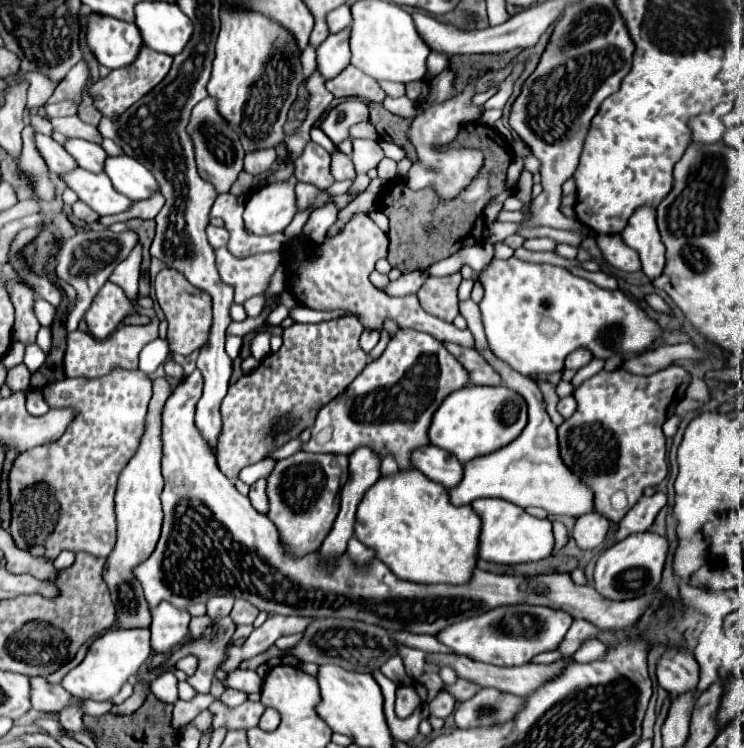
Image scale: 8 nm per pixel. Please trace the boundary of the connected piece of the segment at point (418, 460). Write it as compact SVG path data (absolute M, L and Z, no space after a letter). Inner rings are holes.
M425 446L413 452L413 464L419 472L435 482L441 482L447 490L455 488L455 484L463 480L463 464L437 446Z

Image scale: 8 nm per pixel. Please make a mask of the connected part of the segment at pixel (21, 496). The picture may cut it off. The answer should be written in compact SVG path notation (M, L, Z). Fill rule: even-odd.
M113 370L107 376L87 380L87 378L65 378L49 384L43 390L43 396L51 408L73 406L79 408L79 416L71 422L67 432L51 442L37 448L31 448L13 462L9 472L11 488L11 536L17 546L27 548L35 556L57 558L61 550L73 552L91 552L93 556L109 556L117 540L115 524L115 488L121 468L127 466L127 460L135 456L139 440L143 438L143 426L147 418L147 404L151 400L151 378L141 370Z

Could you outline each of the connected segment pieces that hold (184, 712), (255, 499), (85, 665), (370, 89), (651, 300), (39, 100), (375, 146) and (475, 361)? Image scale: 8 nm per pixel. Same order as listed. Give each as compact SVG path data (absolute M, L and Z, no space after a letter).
M199 694L197 698L193 698L191 702L181 702L177 700L175 702L175 710L173 710L173 720L171 720L171 726L173 730L177 732L183 724L191 722L201 710L205 710L209 704L213 704L215 698L211 694Z
M259 478L255 484L251 484L249 490L249 500L253 504L253 508L261 514L267 512L267 494L265 494L265 478Z
M111 630L105 636L97 638L83 662L73 668L61 682L61 686L71 692L75 698L83 698L83 700L95 700L95 702L103 702L103 700L113 700L113 696L121 690L121 686L127 682L129 676L137 674L139 668L143 666L143 662L147 660L147 656L151 654L151 640L149 640L149 632L147 630Z
M347 66L345 72L339 72L339 76L335 76L335 80L329 80L327 90L333 92L333 96L337 98L357 96L379 104L383 104L383 100L387 98L385 90L355 66Z
M649 294L645 300L647 300L647 304L649 304L655 312L659 312L659 314L671 314L671 308L667 306L667 302L665 302L661 296Z
M17 72L17 74L11 74L5 78L7 86L21 84L21 82L25 82L29 86L27 88L27 108L43 106L57 86L53 80L47 80L47 76L43 76L41 72Z
M353 140L353 154L351 160L357 170L357 180L369 182L369 170L375 170L383 160L383 148L377 140Z
M445 344L445 348L469 370L471 382L477 386L501 386L499 374L471 348L463 348L459 344Z

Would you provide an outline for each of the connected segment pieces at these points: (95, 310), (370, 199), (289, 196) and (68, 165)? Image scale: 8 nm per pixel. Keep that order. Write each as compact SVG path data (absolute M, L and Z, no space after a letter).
M107 282L95 296L91 308L85 314L85 320L87 320L93 336L105 338L107 334L111 334L117 328L117 324L129 312L135 312L135 310L133 310L131 302L125 298L123 290L119 286L115 286L113 282Z
M363 192L363 194L359 194L357 200L353 200L345 210L339 212L337 222L329 228L329 232L331 232L331 234L333 234L333 232L339 232L341 226L349 220L349 216L353 216L355 212L369 212L373 206L375 206L375 196L373 196L371 192Z
M295 176L285 182L273 182L273 186L261 186L251 190L245 202L243 220L253 234L283 232L293 220L295 208Z
M37 134L35 136L35 144L37 144L37 150L45 158L45 162L51 168L53 174L61 176L63 172L69 172L71 168L79 168L75 164L75 160L71 160L71 156L67 156L67 150L63 146L59 146L53 138Z

